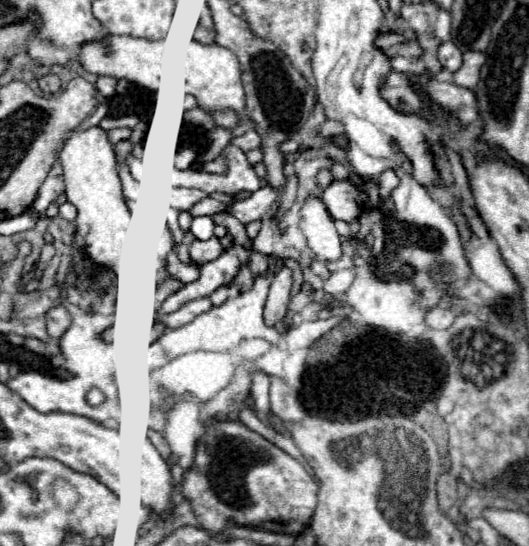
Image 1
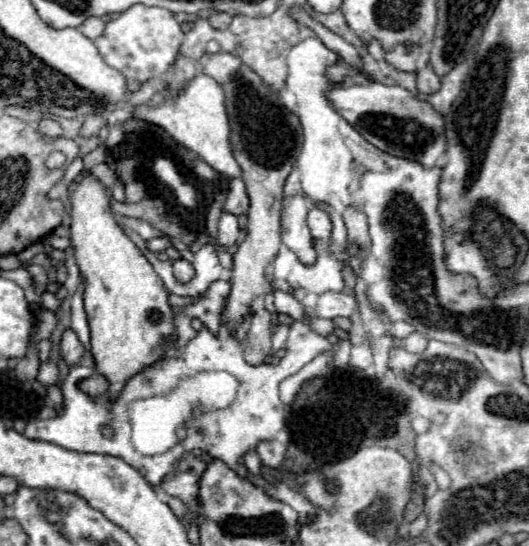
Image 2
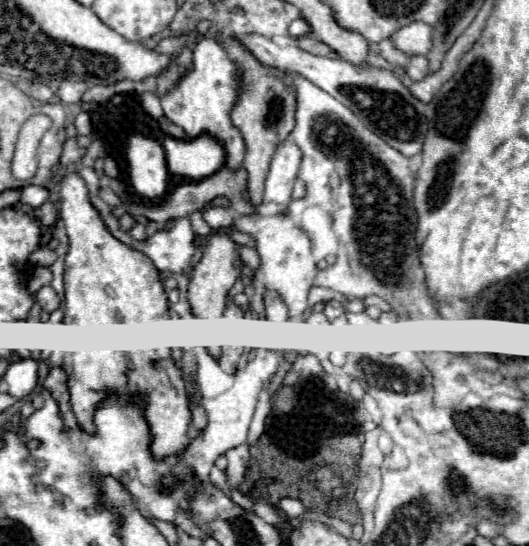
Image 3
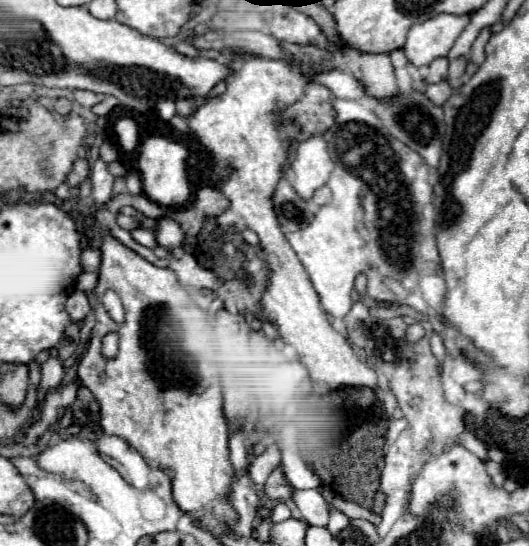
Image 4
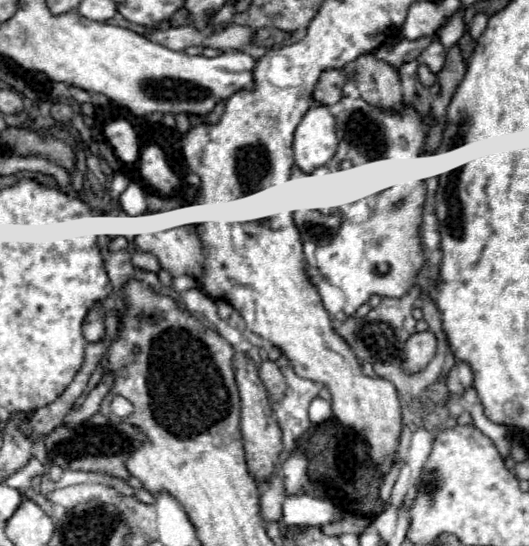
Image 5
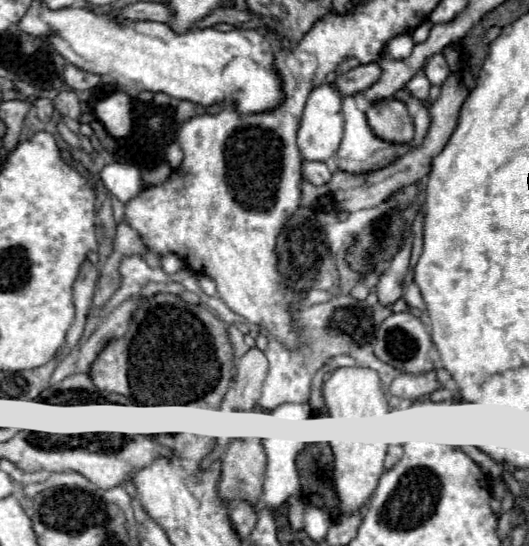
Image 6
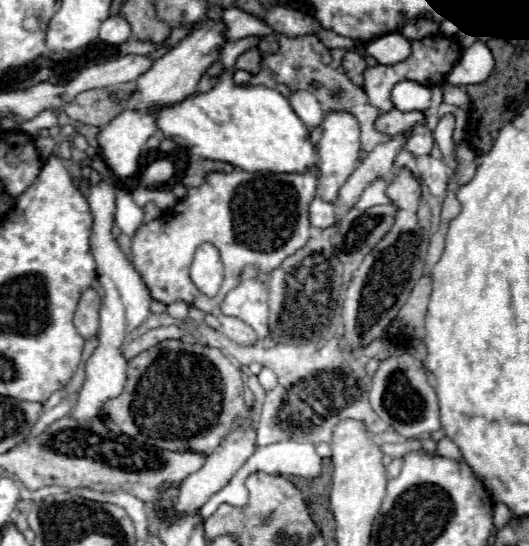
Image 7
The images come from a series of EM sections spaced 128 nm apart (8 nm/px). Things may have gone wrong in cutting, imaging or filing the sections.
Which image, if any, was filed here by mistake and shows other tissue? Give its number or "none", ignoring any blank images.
none

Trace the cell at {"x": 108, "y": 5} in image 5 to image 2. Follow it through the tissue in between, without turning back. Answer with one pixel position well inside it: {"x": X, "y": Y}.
{"x": 94, "y": 28}

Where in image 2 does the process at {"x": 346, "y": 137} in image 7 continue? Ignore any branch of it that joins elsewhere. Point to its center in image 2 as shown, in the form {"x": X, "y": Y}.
{"x": 295, "y": 234}

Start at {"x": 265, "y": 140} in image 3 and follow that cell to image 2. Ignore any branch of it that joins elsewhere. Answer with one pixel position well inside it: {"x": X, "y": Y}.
{"x": 267, "y": 139}

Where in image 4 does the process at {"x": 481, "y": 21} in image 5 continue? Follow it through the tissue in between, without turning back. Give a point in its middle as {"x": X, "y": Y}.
{"x": 478, "y": 54}

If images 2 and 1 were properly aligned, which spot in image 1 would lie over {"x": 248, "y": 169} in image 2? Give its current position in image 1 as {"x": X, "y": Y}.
{"x": 270, "y": 144}

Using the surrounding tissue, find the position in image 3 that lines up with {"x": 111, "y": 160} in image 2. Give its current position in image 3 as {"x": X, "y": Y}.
{"x": 99, "y": 123}

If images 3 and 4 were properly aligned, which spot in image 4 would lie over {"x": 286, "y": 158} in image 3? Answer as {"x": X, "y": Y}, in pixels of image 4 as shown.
{"x": 311, "y": 165}

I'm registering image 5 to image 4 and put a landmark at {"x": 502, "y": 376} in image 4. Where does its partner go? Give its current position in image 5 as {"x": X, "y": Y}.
{"x": 516, "y": 374}

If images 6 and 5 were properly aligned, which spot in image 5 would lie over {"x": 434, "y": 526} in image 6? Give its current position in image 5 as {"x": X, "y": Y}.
{"x": 455, "y": 514}

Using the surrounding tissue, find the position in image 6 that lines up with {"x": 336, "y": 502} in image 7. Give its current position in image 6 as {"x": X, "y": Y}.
{"x": 335, "y": 483}

